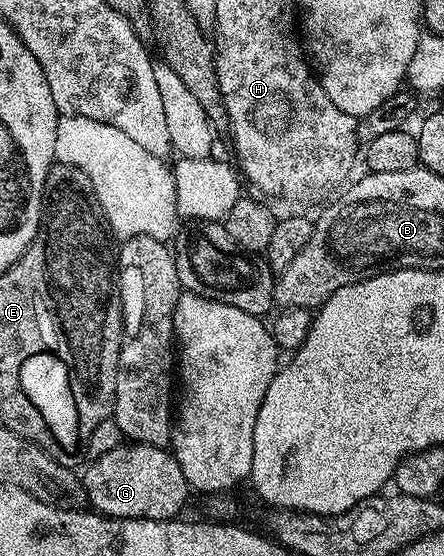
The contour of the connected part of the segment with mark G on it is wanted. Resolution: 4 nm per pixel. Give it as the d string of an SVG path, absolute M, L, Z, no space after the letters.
M132 442L122 443L121 446L116 447L115 450L111 450L110 453L103 454L101 456L94 457L89 463L91 463L86 472L82 475L82 485L86 496L86 499L90 500L90 507L97 511L100 515L109 517L110 519L141 519L141 520L171 520L176 519L182 512L180 512L187 500L187 494L190 495L191 489L183 477L182 467L179 466L178 460L174 458L172 451L165 448L153 447L150 444L135 444Z

